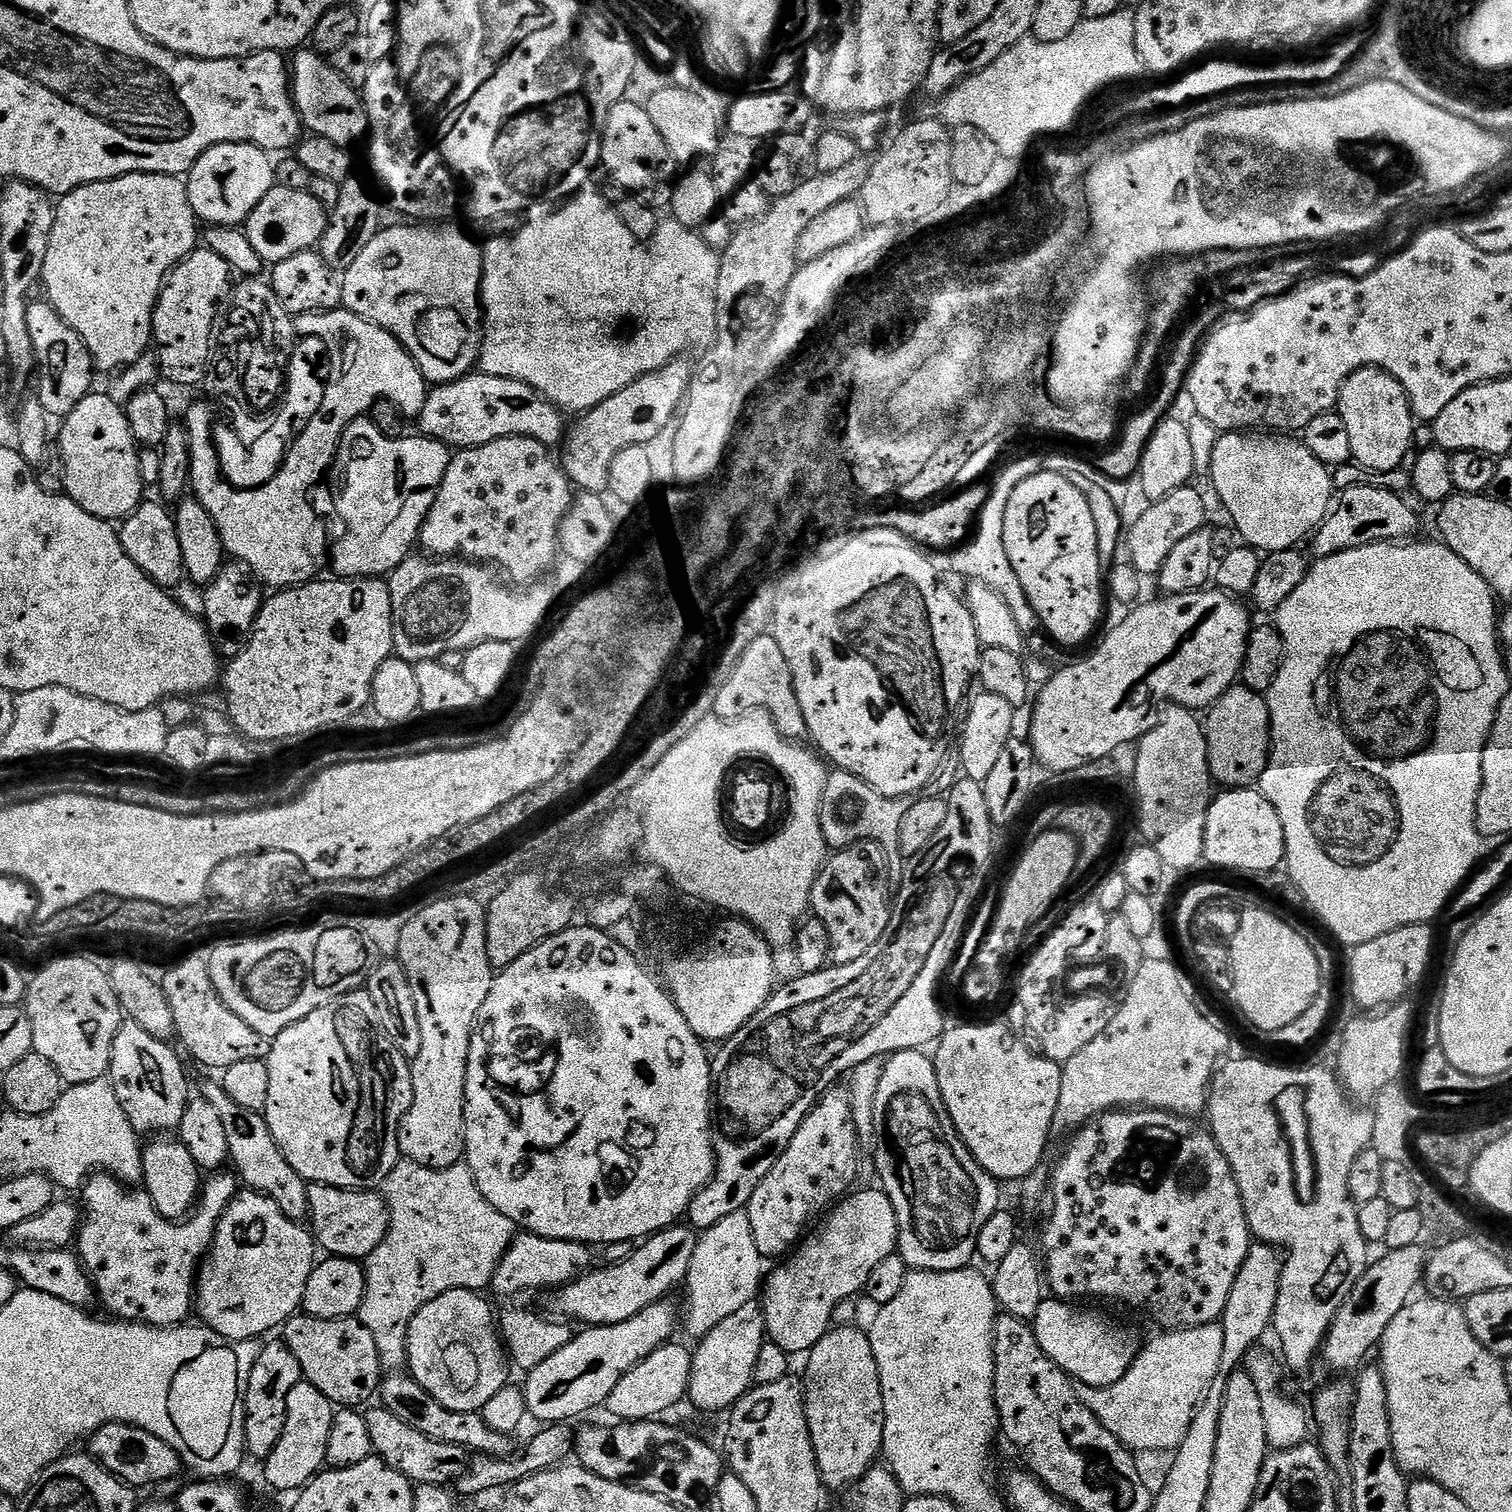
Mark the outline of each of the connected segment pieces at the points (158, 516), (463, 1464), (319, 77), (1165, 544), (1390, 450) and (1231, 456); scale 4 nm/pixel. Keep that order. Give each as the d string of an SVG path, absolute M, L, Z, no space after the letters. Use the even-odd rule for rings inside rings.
M145 499L130 515L124 517L118 528L118 535L122 550L130 558L130 562L138 566L138 570L146 573L160 588L176 590L176 587L186 580L182 546L178 546L176 517L163 503L153 500Z
M376 1406L373 1412L367 1413L370 1426L370 1442L372 1450L380 1459L385 1460L394 1470L398 1470L413 1485L438 1484L451 1485L468 1468L470 1453L462 1446L454 1446L446 1442L438 1442L418 1430L414 1426L406 1426L402 1418L390 1414L383 1406Z
M300 50L292 58L290 93L301 125L311 135L326 138L343 148L351 149L352 144L358 143L359 140L361 143L368 134L368 115L361 93L344 80L342 74L335 72L331 63L321 53L315 50Z
M1185 486L1174 490L1166 498L1149 503L1148 509L1137 518L1132 524L1132 529L1127 529L1126 532L1126 548L1128 544L1128 552L1130 563L1141 577L1148 578L1148 576L1155 577L1159 573L1160 568L1166 562L1166 558L1170 558L1170 550L1174 550L1174 546L1178 546L1178 542L1182 542L1182 538L1190 538L1190 534L1194 534L1198 529L1205 527L1208 516L1208 508L1204 505L1204 500L1200 497L1200 492L1193 486Z
M1359 368L1354 374L1350 374L1350 378L1346 378L1346 382L1341 386L1335 411L1340 413L1342 422L1346 422L1346 431L1350 433L1352 460L1369 473L1394 471L1404 464L1404 459L1409 459L1408 451L1412 448L1418 421L1412 415L1412 403L1397 376L1392 376L1380 368Z
M1223 433L1214 446L1211 478L1217 498L1224 503L1232 519L1229 521L1238 529L1245 545L1264 554L1295 549L1304 539L1305 543L1328 517L1334 504L1333 473L1329 465L1314 458L1303 439L1288 434Z

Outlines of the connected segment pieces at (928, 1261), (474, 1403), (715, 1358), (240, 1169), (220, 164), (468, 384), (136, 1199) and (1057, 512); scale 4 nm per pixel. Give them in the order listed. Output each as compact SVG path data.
M920 1050L894 1052L884 1063L874 1104L876 1168L880 1171L883 1192L889 1196L897 1214L900 1257L908 1263L909 1269L918 1272L949 1272L973 1263L978 1234L982 1234L982 1226L986 1226L1001 1207L1001 1185L972 1157L962 1142L946 1110L942 1090L938 1090L933 1057L924 1055L928 1054Z
M459 1288L458 1290L450 1290L446 1294L442 1294L438 1298L434 1298L434 1302L426 1302L426 1306L422 1306L422 1310L418 1310L418 1314L415 1316L415 1318L410 1322L410 1330L408 1331L408 1363L406 1365L407 1371L410 1373L410 1375L413 1376L414 1379L419 1382L419 1384L422 1385L424 1389L432 1395L439 1404L442 1406L446 1406L449 1408L452 1412L467 1412L469 1410L482 1410L486 1406L486 1402L490 1402L490 1398L494 1398L494 1394L498 1394L498 1390L502 1390L504 1388L504 1385L509 1383L510 1376L508 1376L508 1368L510 1369L510 1360L509 1357L506 1355L506 1349L502 1343L502 1337L498 1331L498 1324L497 1321L494 1319L494 1312L492 1316L492 1308L490 1305L487 1304L486 1301L483 1300L483 1295L481 1295L480 1292L472 1292L468 1288Z
M753 1302L742 1306L730 1318L718 1322L710 1334L706 1334L692 1352L692 1373L688 1383L687 1399L704 1412L720 1412L731 1409L753 1387L754 1366L758 1362L758 1350L768 1335L764 1309Z
M212 1080L206 1081L198 1088L198 1092L218 1109L226 1129L226 1142L230 1145L228 1159L235 1175L243 1183L245 1180L248 1183L245 1185L251 1191L260 1192L278 1202L278 1206L282 1206L282 1214L297 1222L303 1221L308 1216L308 1184L297 1174L294 1166L286 1162L278 1142L274 1142L274 1134L270 1134L270 1126L264 1113L246 1110L246 1106L238 1106L238 1102L234 1102L234 1098L226 1094L223 1083L217 1081L216 1084Z
M219 144L204 151L186 173L188 201L197 221L214 228L243 225L254 206L276 184L276 169L268 160L269 153L253 144Z
M469 374L450 384L439 384L429 391L418 417L418 432L429 440L448 445L452 450L486 446L511 436L525 436L539 444L553 446L559 445L566 435L563 418L561 409L522 382Z
M220 1170L215 1174L209 1175L203 1181L200 1199L194 1211L183 1222L167 1220L162 1214L158 1214L158 1210L152 1204L152 1199L148 1197L148 1193L136 1186L129 1186L123 1180L117 1180L111 1174L96 1174L87 1181L88 1184L84 1188L84 1200L82 1199L82 1223L78 1233L78 1255L80 1261L84 1263L84 1268L88 1271L92 1278L93 1284L96 1286L98 1300L101 1305L105 1304L110 1311L113 1312L113 1317L119 1318L124 1322L143 1322L153 1324L155 1328L174 1328L185 1323L184 1320L188 1315L193 1315L194 1312L194 1297L196 1294L196 1285L198 1283L198 1273L207 1257L208 1249L212 1247L212 1239L216 1234L216 1227L222 1218L222 1214L232 1205L233 1200L238 1195L238 1180L231 1171Z
M1047 470L1019 483L1010 502L1006 502L1006 522L1002 522L1002 542L1006 546L1006 558L1026 590L1026 598L1040 619L1040 627L1049 632L1060 644L1076 648L1084 644L1096 632L1106 600L1106 572L1100 569L1102 557L1098 550L1098 530L1094 514L1090 514L1090 502L1082 490L1068 480L1067 475Z

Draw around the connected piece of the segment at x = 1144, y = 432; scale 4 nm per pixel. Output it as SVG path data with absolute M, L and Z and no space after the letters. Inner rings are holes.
M1192 320L1185 326L1184 333L1177 338L1176 345L1172 348L1172 353L1167 353L1166 360L1168 358L1168 365L1164 368L1164 381L1161 382L1160 389L1156 392L1156 397L1137 416L1129 418L1128 425L1125 428L1123 425L1114 446L1104 450L1109 450L1109 452L1101 454L1098 470L1106 478L1111 480L1131 480L1139 473L1140 463L1146 454L1146 446L1150 442L1152 435L1156 433L1156 427L1160 425L1161 420L1171 413L1168 411L1171 410L1172 403L1179 396L1182 396L1185 391L1188 374L1192 370L1192 365L1196 362L1196 357L1202 347L1202 341L1205 339L1209 328L1210 324L1207 324L1204 320ZM1115 446L1116 448L1114 448Z

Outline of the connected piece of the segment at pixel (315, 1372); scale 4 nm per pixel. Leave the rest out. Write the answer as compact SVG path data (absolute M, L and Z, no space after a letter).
M297 1314L283 1325L283 1343L298 1358L303 1379L309 1380L336 1406L364 1406L380 1391L382 1369L374 1334L356 1318L331 1320Z

